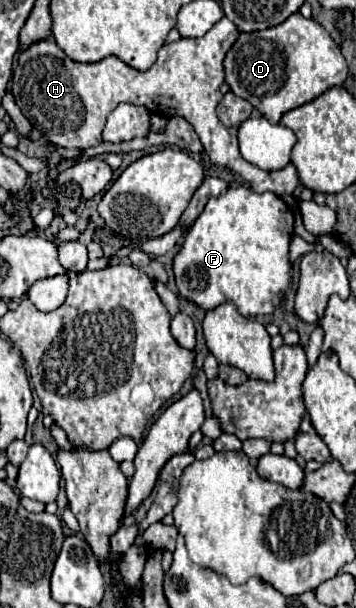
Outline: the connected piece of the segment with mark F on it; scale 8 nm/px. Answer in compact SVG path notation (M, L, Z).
M229 187L221 197L209 199L173 257L173 273L179 297L205 311L231 301L243 317L273 313L281 305L285 289L291 281L289 243L293 237L293 221L293 213L287 203L269 191L255 193L247 187Z

